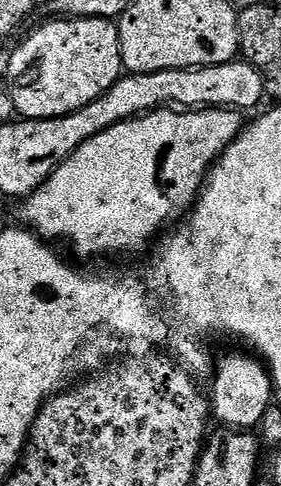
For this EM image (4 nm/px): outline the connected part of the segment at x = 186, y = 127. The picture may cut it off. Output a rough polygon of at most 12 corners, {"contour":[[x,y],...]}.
{"contour":[[155,109],[90,137],[23,222],[84,259],[195,207],[241,112]]}

